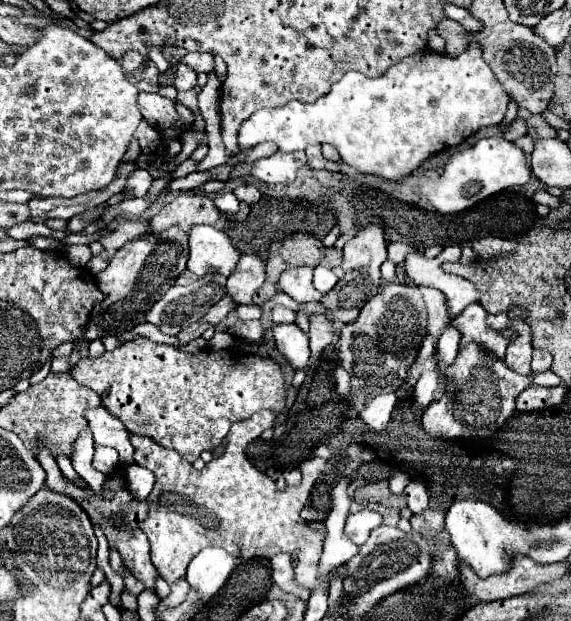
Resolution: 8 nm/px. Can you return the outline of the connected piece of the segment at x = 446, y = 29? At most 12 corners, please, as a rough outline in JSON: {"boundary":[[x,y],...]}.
{"boundary":[[443,19],[435,31],[445,40],[445,53],[458,56],[468,47],[467,31]]}

